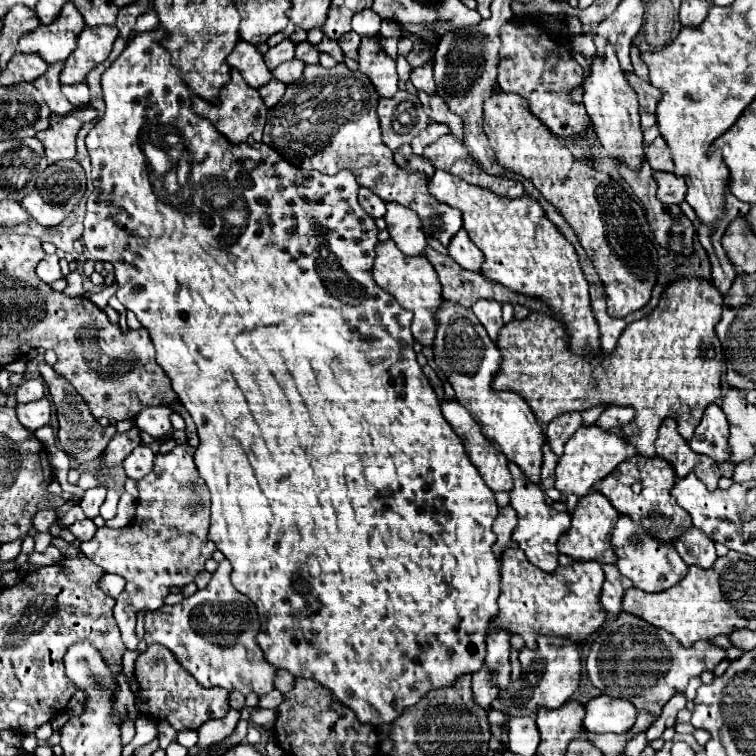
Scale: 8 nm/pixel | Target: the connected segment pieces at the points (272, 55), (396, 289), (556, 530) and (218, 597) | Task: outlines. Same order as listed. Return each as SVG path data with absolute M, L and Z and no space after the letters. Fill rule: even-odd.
M285 38L285 40L279 42L277 46L269 48L269 52L267 52L263 58L265 58L267 68L273 70L273 68L277 68L277 66L283 64L283 62L293 60L293 56L295 56L295 44L293 44L289 38Z
M391 240L387 242L379 242L377 244L377 258L375 258L375 266L373 266L373 278L375 282L387 290L403 308L411 310L413 316L413 338L421 344L421 346L431 346L433 338L435 338L435 330L437 330L437 322L435 322L435 314L439 310L439 306L443 304L441 298L441 284L437 278L435 268L431 266L431 262L425 256L403 256L403 252L399 252L399 248L395 248L395 244L391 244Z
M509 464L509 470L513 474L513 490L511 490L511 500L509 500L509 506L517 512L517 526L511 534L511 538L519 544L519 548L525 552L527 560L541 568L543 572L555 572L555 568L559 566L557 564L557 558L559 558L559 552L557 552L557 540L569 532L571 528L571 516L567 512L555 512L551 506L545 504L545 498L543 498L543 490L541 486L537 484L531 484L523 472L517 468L517 464Z
M229 560L219 562L219 568L213 572L211 582L207 588L197 590L193 596L185 598L179 604L163 604L161 608L145 614L145 642L147 644L161 644L173 652L177 662L203 686L203 688L225 688L227 692L239 690L241 694L257 694L263 696L273 690L275 680L275 666L263 660L263 652L255 644L255 636L259 634L259 616L255 606L247 600L247 596L235 592L231 584L231 564Z

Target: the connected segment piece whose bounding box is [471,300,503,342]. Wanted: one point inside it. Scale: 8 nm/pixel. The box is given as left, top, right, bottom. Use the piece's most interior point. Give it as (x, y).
(489, 313)

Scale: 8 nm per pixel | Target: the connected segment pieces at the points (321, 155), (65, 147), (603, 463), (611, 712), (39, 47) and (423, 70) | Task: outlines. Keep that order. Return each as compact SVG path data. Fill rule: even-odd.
M359 74L351 78L331 78L321 86L289 86L283 100L267 114L263 142L301 170L315 168L329 176L339 170L349 170L359 186L373 190L383 202L397 202L411 208L419 216L425 236L437 238L447 248L463 226L461 212L429 194L429 178L425 174L411 174L395 164L393 152L381 140L375 112L377 100L379 96L373 84Z
M75 108L69 114L51 114L49 116L49 128L39 132L37 138L45 146L45 154L51 162L55 160L67 160L75 156L75 138L77 132L85 122L91 122L97 118L95 108Z
M581 426L575 436L565 444L565 454L559 458L559 464L555 468L555 488L563 494L575 494L579 498L587 496L595 482L609 476L623 460L635 456L635 448L627 444L621 436L613 432L599 432L599 428L593 426Z
M601 694L599 698L593 698L585 706L585 720L583 726L589 732L613 732L613 734L625 734L631 730L637 718L635 706L625 698L611 698L607 694Z
M67 2L51 24L41 24L33 32L23 34L19 40L19 50L37 52L47 64L59 60L63 62L75 50L75 40L83 28L83 16L73 6L73 2Z
M431 62L419 66L419 68L413 68L411 72L411 84L417 88L417 90L423 90L427 92L429 96L433 96L437 92L437 86L435 86L435 80L433 80L433 72L431 72Z

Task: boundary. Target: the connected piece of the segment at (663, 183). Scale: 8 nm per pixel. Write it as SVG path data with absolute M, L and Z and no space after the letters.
M655 172L653 174L659 190L657 190L657 198L663 204L681 204L685 202L685 194L687 194L687 184L683 178L677 178L669 172Z

